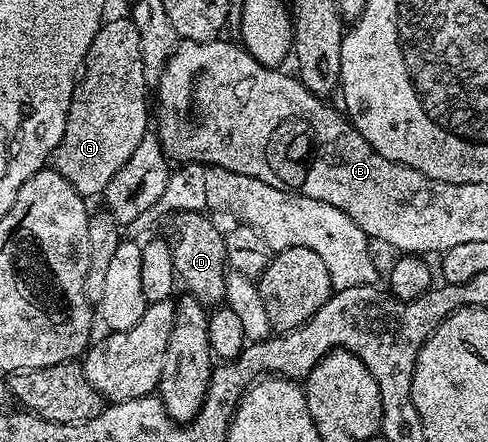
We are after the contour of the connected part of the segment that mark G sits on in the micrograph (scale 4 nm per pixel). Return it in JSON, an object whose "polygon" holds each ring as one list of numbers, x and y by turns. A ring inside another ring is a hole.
{"polygon":[[130,17,103,22,86,54,76,83,64,137,53,153,52,167,83,197,101,196,108,181,132,157,136,145,148,133,146,127,148,80,140,53,140,33]]}

